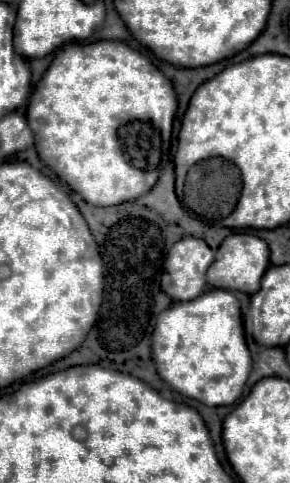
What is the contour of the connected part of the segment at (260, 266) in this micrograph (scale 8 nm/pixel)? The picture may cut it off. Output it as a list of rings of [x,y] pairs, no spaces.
[[[231,234],[217,248],[215,262],[211,264],[211,268],[207,272],[207,282],[213,288],[255,294],[261,286],[261,276],[267,270],[267,266],[269,266],[269,248],[261,238],[251,236],[251,234]]]

